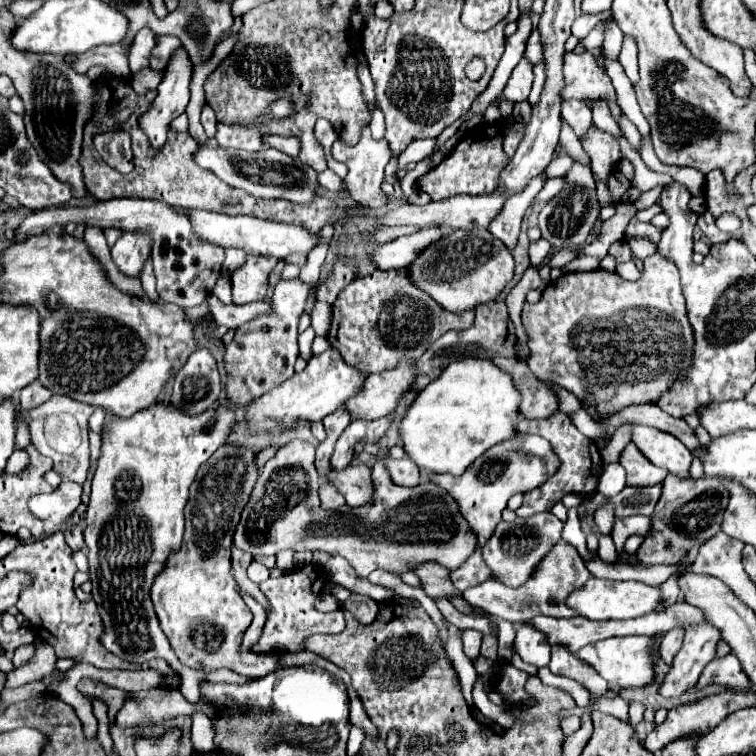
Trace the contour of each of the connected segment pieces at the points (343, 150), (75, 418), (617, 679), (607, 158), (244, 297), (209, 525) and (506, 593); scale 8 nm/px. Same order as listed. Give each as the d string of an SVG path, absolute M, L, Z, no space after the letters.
M365 126L357 146L347 146L345 142L341 142L341 140L337 138L337 140L333 142L331 154L333 154L333 158L335 158L337 162L343 162L343 164L349 166L349 174L347 174L345 182L347 182L347 186L349 186L351 196L353 196L357 202L361 202L363 206L371 206L371 208L375 208L375 210L387 206L387 202L389 202L391 198L383 194L381 182L383 182L383 170L385 170L385 166L387 166L387 162L389 162L389 158L391 158L391 150L387 148L387 142L385 142L385 140L381 140L381 142L374 140L371 131L368 130L368 126Z
M53 396L43 406L29 410L23 414L29 426L31 444L37 448L39 454L49 456L53 460L53 470L65 478L83 484L89 470L89 426L87 420L93 414L93 406L81 404L77 400L65 396Z
M623 636L623 638L607 638L595 644L589 644L575 652L585 664L593 666L597 674L607 680L608 688L620 690L621 688L645 687L653 680L653 666L651 666L651 652L649 652L651 638L645 636Z
M591 124L587 134L581 138L581 144L591 160L595 180L597 184L601 184L601 190L603 190L603 198L599 198L601 206L615 206L613 196L609 194L607 178L615 172L617 162L621 160L621 148L617 138L609 132L599 130L595 124Z
M247 256L245 264L231 274L233 304L249 304L249 302L265 300L267 278L277 262L279 262L277 258Z
M223 444L199 468L199 474L191 486L189 508L185 508L183 546L177 554L171 556L169 566L155 578L153 588L151 588L151 600L161 622L161 630L171 642L171 648L177 654L179 662L195 670L211 672L211 670L227 668L235 674L257 678L257 676L265 676L267 672L273 672L275 668L283 664L285 666L303 666L303 664L321 666L333 676L341 678L347 686L349 698L353 696L353 700L349 699L350 723L360 726L367 734L377 738L377 728L367 717L357 692L351 688L351 678L345 670L337 668L335 664L325 662L321 656L313 652L287 654L279 662L273 662L271 656L261 658L253 652L241 650L243 634L247 632L253 620L253 614L243 602L243 598L239 596L235 578L231 574L231 544L233 544L233 530L239 522L239 514L249 500L249 494L257 476L259 472L253 464L251 450L235 448L227 444Z
M561 540L561 542L557 542L557 546L553 546L553 550L549 550L545 560L541 560L537 564L537 570L533 572L533 578L529 578L529 582L525 582L525 586L519 586L519 588L511 590L505 584L489 580L489 582L483 582L475 588L465 590L463 598L471 606L477 606L477 608L489 612L491 616L495 616L499 620L509 620L509 622L523 622L523 620L529 620L537 614L555 616L555 618L571 618L575 612L571 608L567 608L565 598L569 596L569 592L581 588L583 582L589 576L591 574L585 568L577 550L571 544Z

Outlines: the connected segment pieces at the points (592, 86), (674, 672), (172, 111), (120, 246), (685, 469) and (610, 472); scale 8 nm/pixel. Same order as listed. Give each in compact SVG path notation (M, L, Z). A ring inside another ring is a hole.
M565 54L563 62L565 90L561 90L563 100L571 98L611 99L616 101L616 92L609 76L597 66L593 54ZM593 62L593 64L587 64ZM595 90L595 92L593 92Z
M707 622L689 626L689 630L685 630L681 650L673 658L669 672L661 678L659 694L663 698L675 698L693 688L705 664L715 658L715 648L719 640L719 630L715 630Z
M181 48L171 58L165 78L157 88L157 98L153 106L141 116L141 128L145 130L153 150L161 150L167 140L171 122L181 116L189 104L189 80L193 64L189 62L187 52Z
M123 232L123 236L117 240L117 244L111 248L113 262L121 270L121 274L139 278L139 274L145 268L145 262L149 258L151 246L149 246L149 236L147 234L137 234L137 232Z
M633 426L631 442L635 442L641 454L647 456L649 462L653 462L655 466L667 468L671 474L679 478L689 476L693 454L683 442L679 442L671 434L651 426Z
M607 464L599 478L597 490L607 498L617 496L625 488L625 470L621 464Z

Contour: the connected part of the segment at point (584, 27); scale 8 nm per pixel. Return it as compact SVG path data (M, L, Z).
M611 10L597 15L582 14L574 21L571 32L579 40L582 40L588 35L594 26L599 23L599 21L603 21L611 16Z

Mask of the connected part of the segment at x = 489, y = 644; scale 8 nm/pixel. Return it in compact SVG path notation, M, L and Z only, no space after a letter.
M483 634L483 644L481 644L481 656L495 660L497 658L497 638L491 634Z

